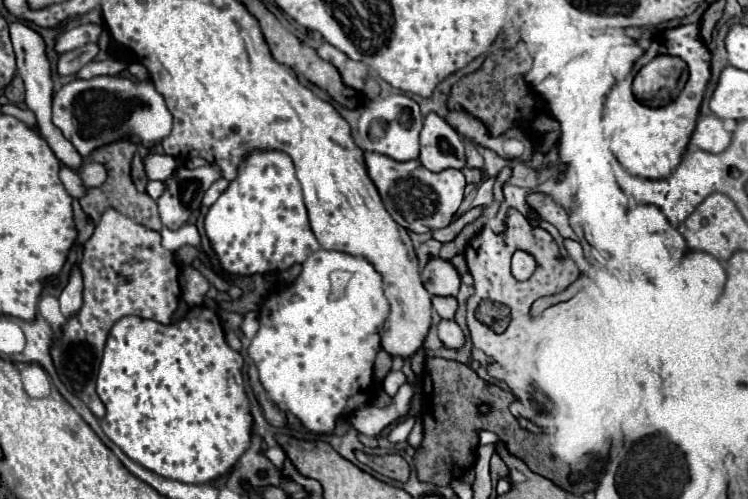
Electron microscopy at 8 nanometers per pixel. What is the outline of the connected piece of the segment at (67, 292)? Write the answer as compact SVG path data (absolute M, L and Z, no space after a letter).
M72 265L68 283L62 289L58 299L60 299L60 309L62 309L64 317L74 315L82 307L82 275L80 275L78 265Z

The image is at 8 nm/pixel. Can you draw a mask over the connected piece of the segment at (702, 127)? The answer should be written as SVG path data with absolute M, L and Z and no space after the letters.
M708 115L700 117L692 135L692 143L708 153L722 153L728 147L728 141L732 141L732 135L722 127L722 119Z

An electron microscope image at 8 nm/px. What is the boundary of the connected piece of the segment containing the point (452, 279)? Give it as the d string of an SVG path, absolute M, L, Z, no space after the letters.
M432 259L422 271L422 283L430 295L458 295L460 289L460 275L450 261Z

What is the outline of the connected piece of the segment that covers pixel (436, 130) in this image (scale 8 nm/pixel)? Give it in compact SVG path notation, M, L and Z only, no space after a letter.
M428 113L420 131L420 163L430 171L466 165L464 139L446 123L444 117Z

